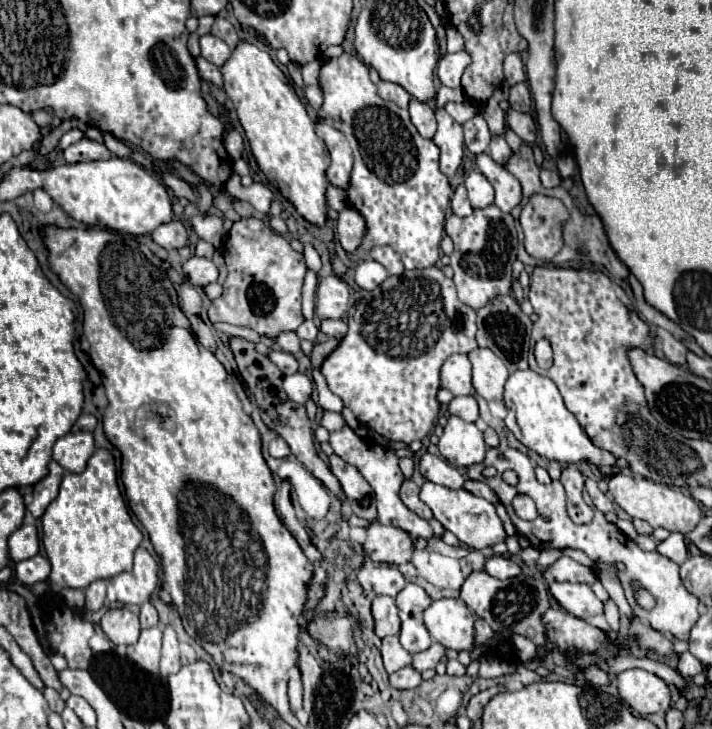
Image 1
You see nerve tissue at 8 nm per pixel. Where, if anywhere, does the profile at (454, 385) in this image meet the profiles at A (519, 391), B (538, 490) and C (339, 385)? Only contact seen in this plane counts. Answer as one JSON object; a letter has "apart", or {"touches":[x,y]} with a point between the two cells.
{"A":"apart","B":"apart","C":{"touches":[444,361]}}

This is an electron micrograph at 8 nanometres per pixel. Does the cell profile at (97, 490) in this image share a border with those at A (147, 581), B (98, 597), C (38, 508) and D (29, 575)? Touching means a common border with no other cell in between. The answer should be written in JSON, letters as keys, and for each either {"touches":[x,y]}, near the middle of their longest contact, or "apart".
{"A":{"touches":[130,568]},"B":{"touches":[93,581]},"C":{"touches":[55,497]},"D":{"touches":[50,565]}}

